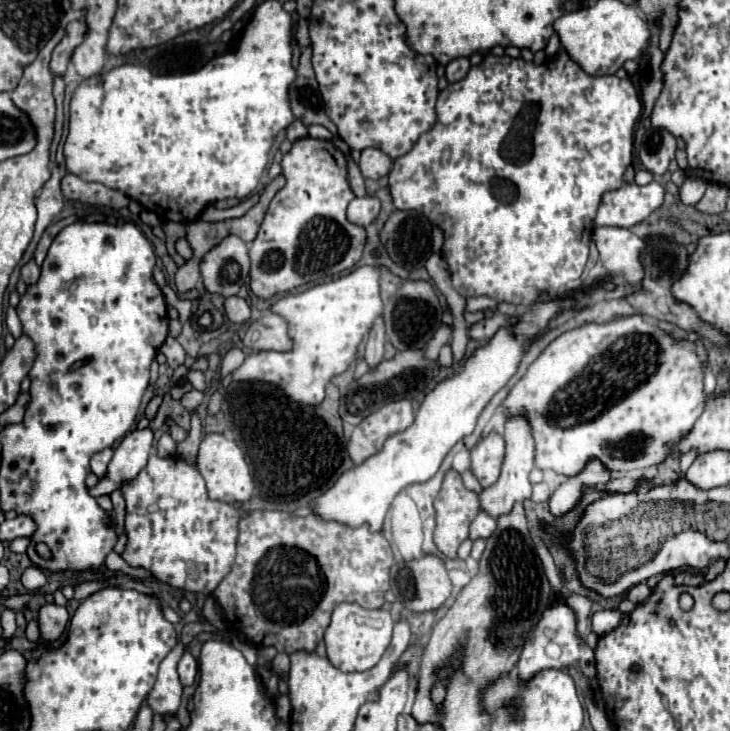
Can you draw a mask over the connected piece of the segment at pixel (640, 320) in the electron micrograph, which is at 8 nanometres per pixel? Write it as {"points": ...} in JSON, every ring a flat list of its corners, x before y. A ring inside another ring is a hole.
{"points":[[649,316,615,318,607,324,585,324,555,338,543,354,529,366,527,374,513,386,503,400,507,418,523,416,529,420,535,438,535,466,563,476,575,476,589,458,597,456,611,472,627,472,661,464,673,444,693,428,703,412,703,364,707,352,701,342,673,340,659,330]]}

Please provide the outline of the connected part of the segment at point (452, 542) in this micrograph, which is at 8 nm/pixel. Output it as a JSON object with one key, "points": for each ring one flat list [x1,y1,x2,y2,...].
{"points":[[455,470,445,474,441,492,435,500,437,528,435,546,447,558,457,558,457,548,469,536,469,524,479,512,477,494,463,486,461,476]]}

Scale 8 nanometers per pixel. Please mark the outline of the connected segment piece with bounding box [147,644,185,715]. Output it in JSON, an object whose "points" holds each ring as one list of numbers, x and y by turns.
{"points":[[177,644,159,664,159,674,153,690,147,696,147,704,155,714,174,715,181,704,183,686,177,674,177,662,183,656,185,646]]}

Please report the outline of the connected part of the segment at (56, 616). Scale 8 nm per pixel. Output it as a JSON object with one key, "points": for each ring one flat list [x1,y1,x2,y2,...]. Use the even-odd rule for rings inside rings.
{"points":[[45,604,39,610,39,628,41,628,41,638,45,642,57,642,63,636,67,624,69,624,67,608,57,604]]}

